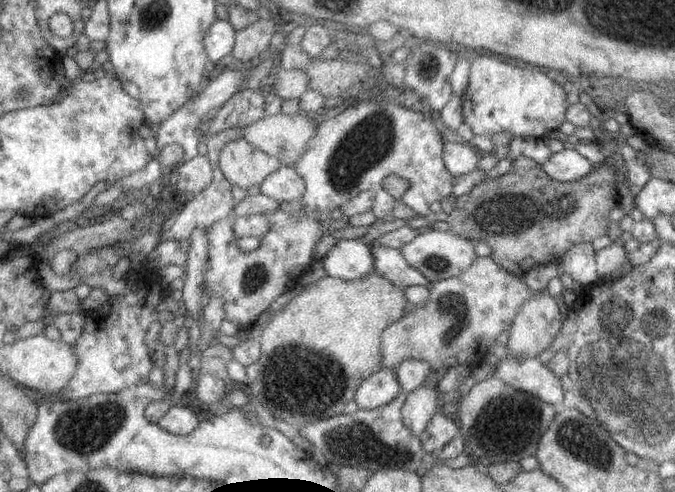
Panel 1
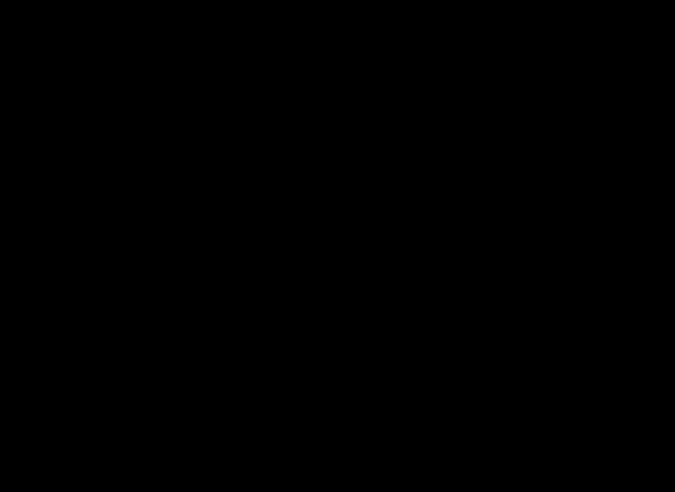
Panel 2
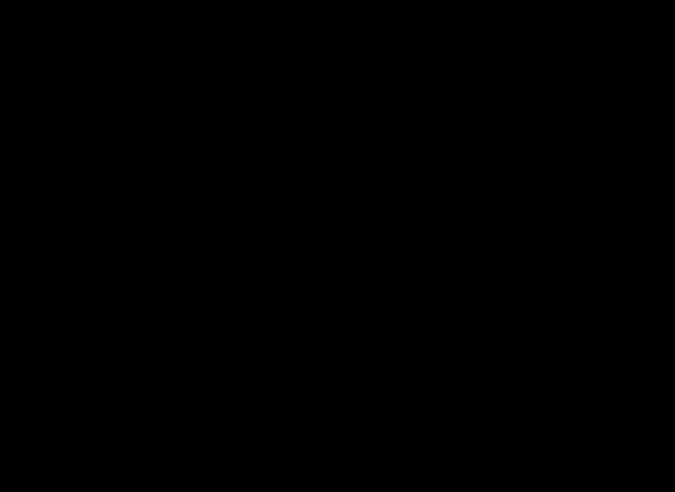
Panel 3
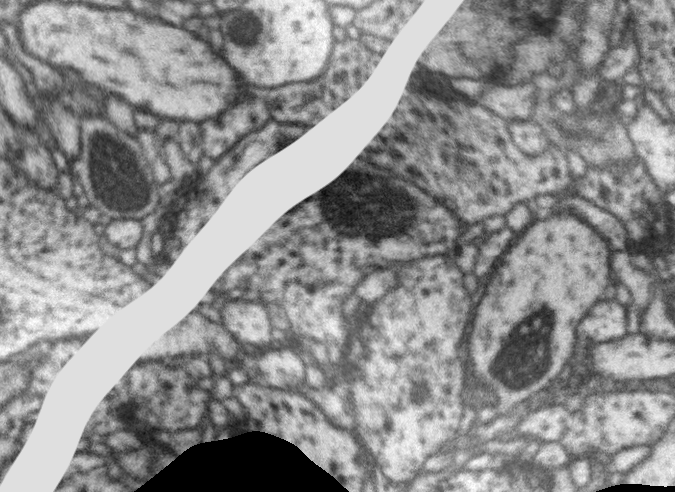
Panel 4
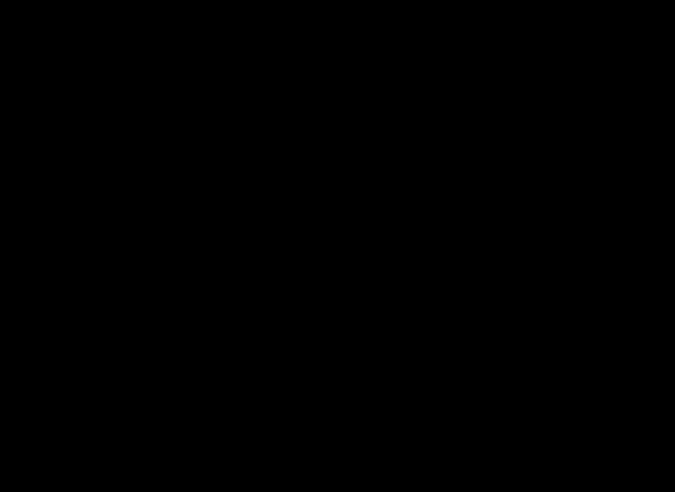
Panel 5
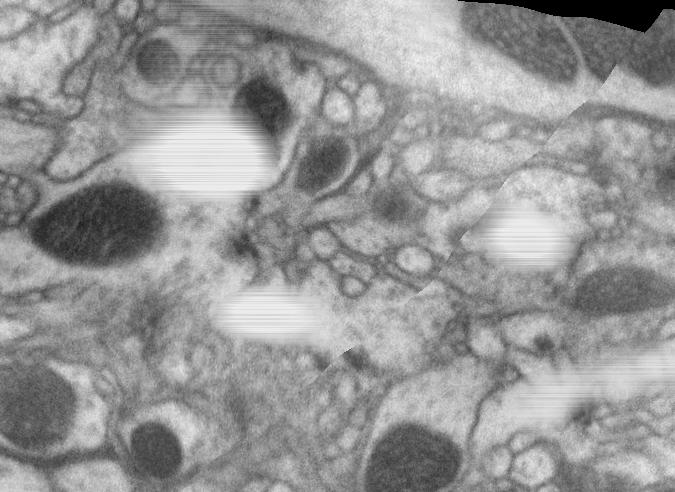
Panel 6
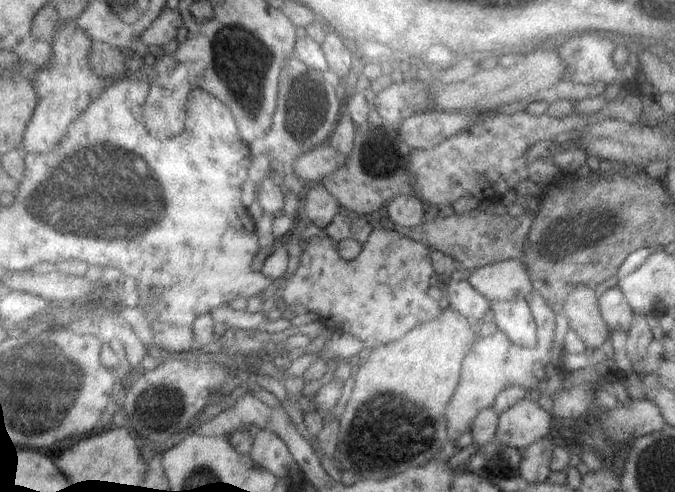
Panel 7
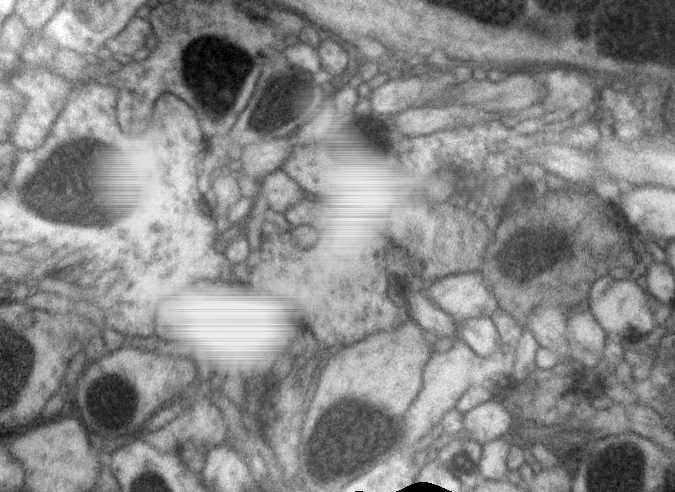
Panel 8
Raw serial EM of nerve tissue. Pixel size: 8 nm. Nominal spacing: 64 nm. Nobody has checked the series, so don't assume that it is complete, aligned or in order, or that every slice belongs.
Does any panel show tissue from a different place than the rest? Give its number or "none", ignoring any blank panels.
4

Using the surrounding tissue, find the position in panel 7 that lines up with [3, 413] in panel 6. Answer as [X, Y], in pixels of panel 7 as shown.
[5, 398]

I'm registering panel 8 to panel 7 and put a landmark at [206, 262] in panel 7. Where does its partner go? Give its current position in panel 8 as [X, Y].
[171, 243]

